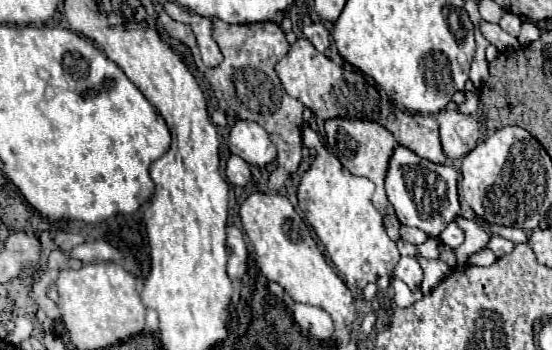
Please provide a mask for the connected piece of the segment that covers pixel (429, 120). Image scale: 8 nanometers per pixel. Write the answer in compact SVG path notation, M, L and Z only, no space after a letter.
M300 38L296 44L290 46L288 54L276 64L276 74L282 80L284 90L300 100L306 108L310 108L318 118L332 120L332 118L354 118L354 120L372 120L382 124L386 130L390 130L400 146L410 148L420 158L426 158L436 164L444 164L446 156L440 146L438 136L438 122L430 114L410 114L394 108L390 102L382 102L376 88L364 88L362 98L352 98L350 90L344 82L342 68L334 64L330 58L326 58L322 52L318 52L306 38Z

